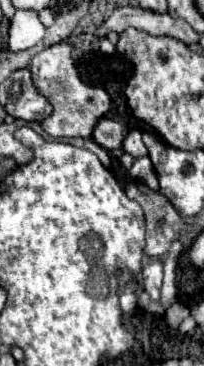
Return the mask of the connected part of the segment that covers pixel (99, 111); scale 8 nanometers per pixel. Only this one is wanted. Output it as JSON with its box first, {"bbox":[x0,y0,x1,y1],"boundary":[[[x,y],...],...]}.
{"bbox":[31,42,111,138],"boundary":[[[61,42],[55,44],[51,48],[41,50],[31,66],[31,78],[33,78],[33,86],[37,88],[37,92],[41,92],[53,106],[53,114],[41,122],[43,130],[49,136],[81,136],[81,138],[89,138],[93,134],[93,128],[97,124],[97,120],[109,112],[111,108],[111,98],[103,88],[83,84],[81,78],[77,76],[77,68],[71,56],[71,46]]]}

